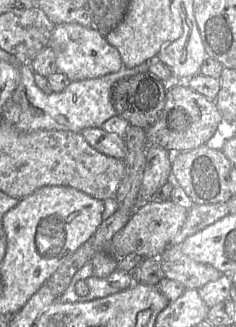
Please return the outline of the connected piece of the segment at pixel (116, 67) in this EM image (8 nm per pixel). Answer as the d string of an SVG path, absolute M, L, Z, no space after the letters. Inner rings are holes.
M77 23L55 25L49 46L54 51L58 72L66 75L71 82L116 73L123 68L118 50L104 36Z

